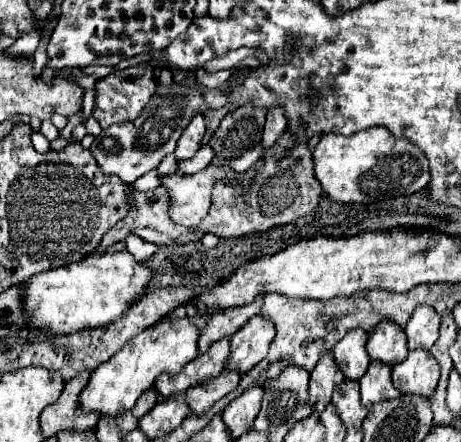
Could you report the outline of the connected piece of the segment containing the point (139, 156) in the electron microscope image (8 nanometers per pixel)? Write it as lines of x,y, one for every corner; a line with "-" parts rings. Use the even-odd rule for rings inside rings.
177,73
177,77
173,77
177,79
173,87
157,85
153,99
149,101
149,105
145,105
145,109
137,119
103,129
101,135
95,137
91,145
91,153
97,159
97,165
101,167
103,173
111,173
125,183
133,183
147,171
155,169
167,153
175,151
181,133
189,125
189,119
195,117
197,113
203,115
205,109
209,109
201,89
193,89
191,85
181,85
181,81
185,81
187,77
189,73

